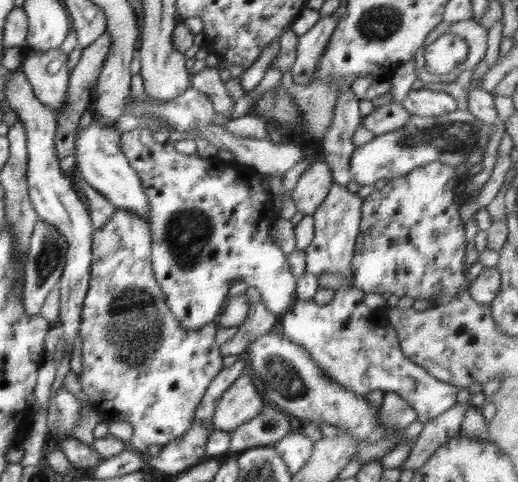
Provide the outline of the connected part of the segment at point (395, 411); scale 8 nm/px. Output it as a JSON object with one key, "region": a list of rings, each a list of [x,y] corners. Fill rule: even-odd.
{"region":[[[389,391],[384,393],[383,404],[380,409],[380,423],[390,427],[390,429],[400,429],[407,427],[418,421],[417,413],[413,407],[407,404],[407,400],[401,398],[399,393]]]}

